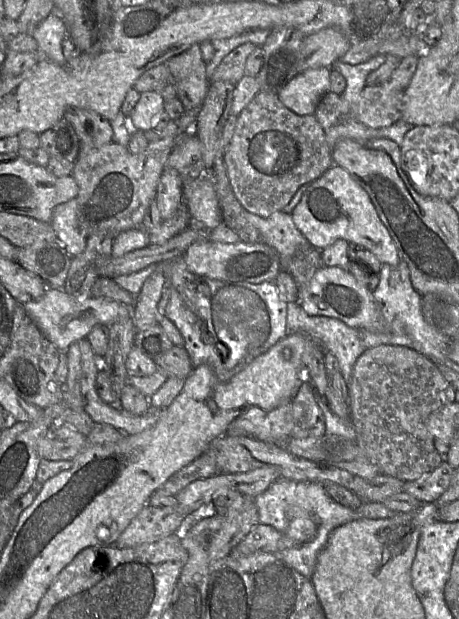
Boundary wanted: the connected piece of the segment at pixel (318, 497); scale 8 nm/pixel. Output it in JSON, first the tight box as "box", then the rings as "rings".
{"box":[256,477,395,579],"rings":[[[279,477],[268,489],[256,496],[259,523],[273,526],[283,535],[280,550],[273,554],[284,564],[310,579],[314,573],[318,555],[325,547],[333,530],[357,518],[385,519],[395,512],[380,502],[363,503],[358,511],[335,502],[320,483],[294,481]]]}

